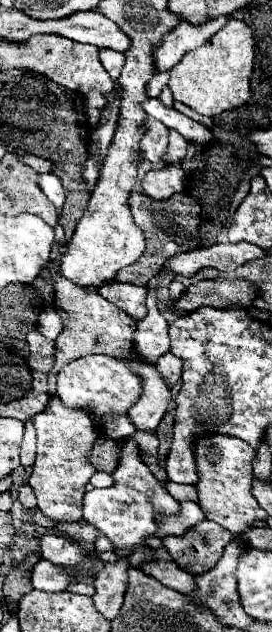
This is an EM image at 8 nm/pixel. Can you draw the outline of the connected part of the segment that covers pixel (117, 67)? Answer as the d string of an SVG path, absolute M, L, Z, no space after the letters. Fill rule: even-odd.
M100 49L100 61L102 61L104 69L110 73L112 81L116 81L124 67L124 53L114 51L114 49Z

